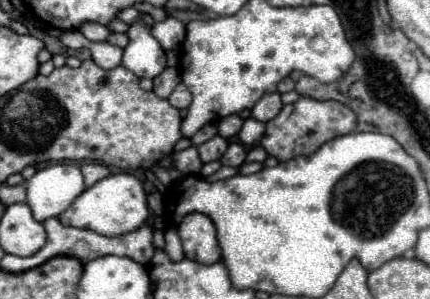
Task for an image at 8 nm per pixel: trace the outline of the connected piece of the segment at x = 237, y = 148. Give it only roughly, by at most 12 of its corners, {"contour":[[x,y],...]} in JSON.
{"contour":[[229,143],[221,163],[243,165],[247,149],[241,143]]}

